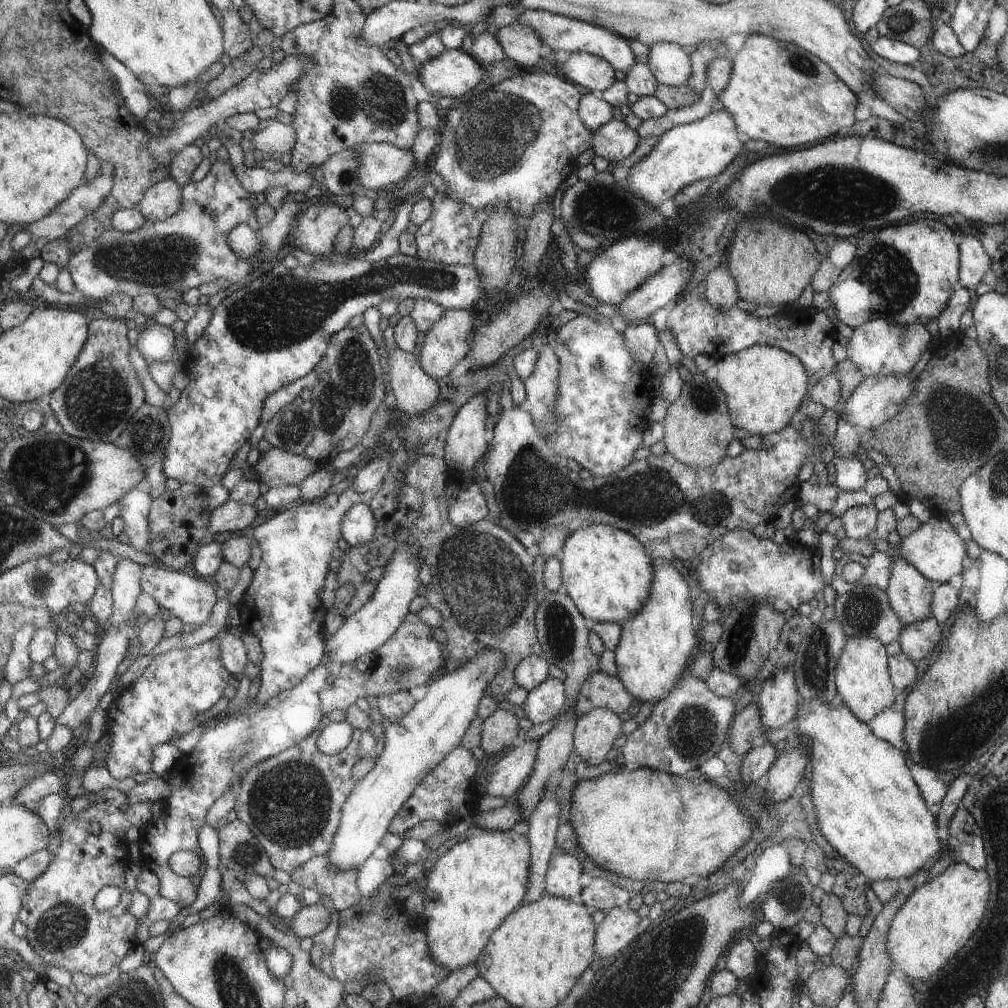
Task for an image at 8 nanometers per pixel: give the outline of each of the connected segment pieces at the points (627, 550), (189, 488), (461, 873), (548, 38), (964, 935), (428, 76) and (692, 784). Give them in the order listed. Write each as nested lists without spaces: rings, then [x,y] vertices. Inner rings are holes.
[[[590,524],[574,530],[566,538],[556,556],[548,556],[544,564],[543,584],[546,591],[559,591],[570,596],[581,616],[589,622],[610,622],[622,625],[634,612],[642,609],[650,594],[653,582],[652,562],[645,547],[632,535],[620,528],[606,524]]]
[[[182,484],[178,490],[168,491],[154,500],[150,514],[150,528],[153,531],[152,555],[170,569],[190,571],[202,546],[210,539],[210,522],[213,509],[208,489],[198,484]]]
[[[484,829],[452,847],[432,868],[424,889],[426,910],[422,913],[433,957],[451,973],[475,964],[505,918],[524,902],[530,882],[531,846],[526,835]]]
[[[521,7],[518,8],[518,12],[520,14],[518,14],[516,22],[530,26],[540,36],[542,43],[550,46],[553,51],[564,50],[570,54],[580,52],[598,56],[600,59],[606,60],[614,70],[625,72],[636,64],[636,58],[630,48],[631,41],[617,36],[603,27],[537,9],[525,10]]]
[[[958,860],[922,884],[906,899],[891,922],[887,952],[893,966],[902,969],[912,983],[938,972],[980,926],[989,894],[990,878],[986,869],[975,869]]]
[[[462,48],[447,49],[419,70],[420,80],[438,97],[461,98],[482,80],[482,68]]]
[[[641,767],[634,771],[625,769],[598,778],[580,781],[571,796],[570,824],[579,847],[594,864],[636,881],[660,880],[674,882],[691,874],[711,875],[722,866],[752,834],[752,820],[736,806],[728,792],[702,777],[674,775],[660,770]]]

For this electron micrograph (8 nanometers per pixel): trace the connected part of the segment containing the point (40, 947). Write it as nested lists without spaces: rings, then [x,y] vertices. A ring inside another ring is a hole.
[[[98,801],[84,812],[72,812],[63,822],[60,830],[63,840],[57,852],[57,859],[52,863],[49,871],[35,880],[25,896],[25,905],[22,907],[20,919],[29,928],[28,940],[34,948],[45,958],[48,965],[65,968],[72,975],[76,973],[89,974],[95,977],[108,974],[118,968],[122,960],[137,947],[139,938],[138,929],[141,919],[132,911],[135,893],[127,889],[127,874],[133,861],[130,858],[129,841],[126,834],[132,826],[145,826],[158,813],[158,801],[146,801],[130,804],[127,810],[118,808],[112,801]],[[97,821],[102,828],[99,835],[92,834],[90,824]],[[106,886],[118,886],[123,890],[121,901],[113,908],[104,911],[98,910],[96,896]]]

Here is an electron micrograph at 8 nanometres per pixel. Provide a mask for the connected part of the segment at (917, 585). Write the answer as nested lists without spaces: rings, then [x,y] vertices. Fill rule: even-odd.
[[[889,555],[892,574],[886,588],[894,614],[906,624],[921,622],[930,617],[933,591],[938,584],[925,578],[902,556]]]

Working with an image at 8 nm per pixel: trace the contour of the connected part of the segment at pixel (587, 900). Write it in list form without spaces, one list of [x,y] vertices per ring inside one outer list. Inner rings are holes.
[[[594,877],[572,901],[606,913],[614,907],[626,906],[631,898],[629,890],[612,884],[609,880]]]

